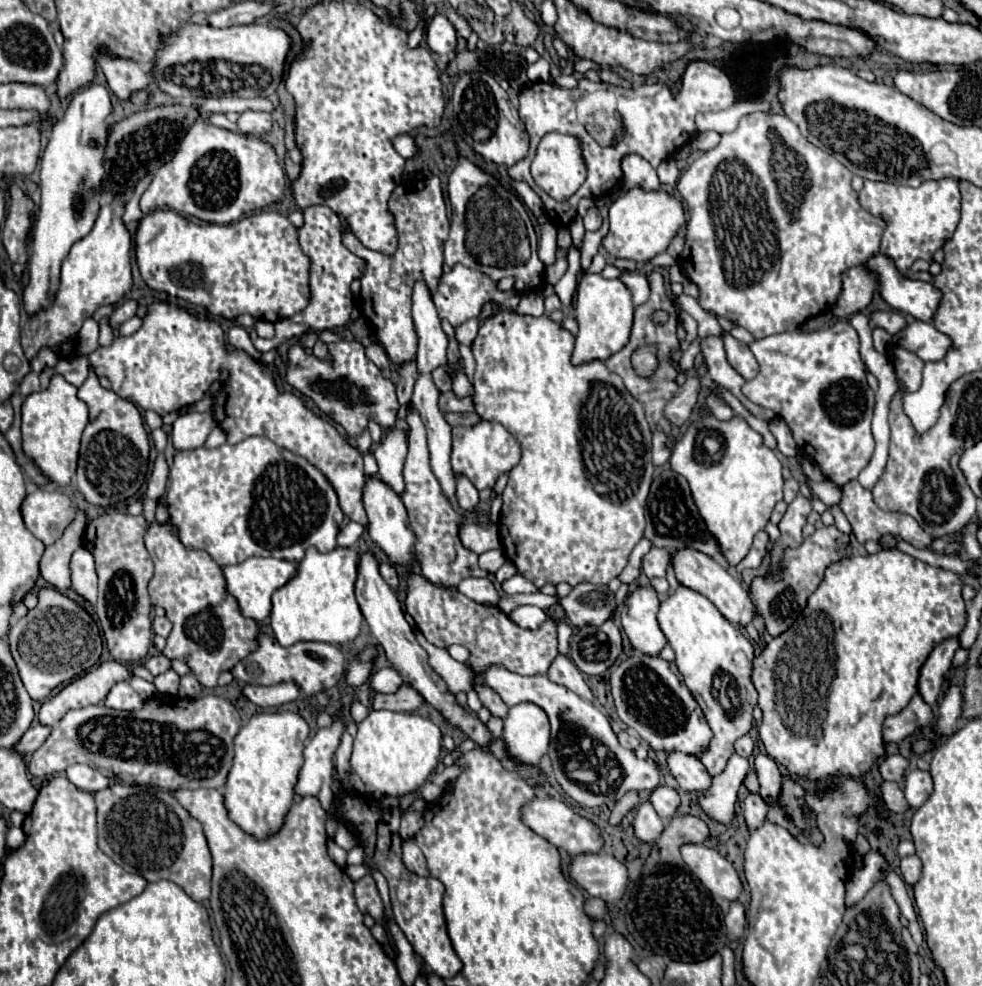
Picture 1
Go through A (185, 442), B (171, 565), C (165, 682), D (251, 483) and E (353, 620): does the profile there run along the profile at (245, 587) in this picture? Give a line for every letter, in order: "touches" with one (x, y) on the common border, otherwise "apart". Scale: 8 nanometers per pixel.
A: apart
B: touches (237, 600)
C: apart
D: touches (261, 556)
E: touches (280, 588)

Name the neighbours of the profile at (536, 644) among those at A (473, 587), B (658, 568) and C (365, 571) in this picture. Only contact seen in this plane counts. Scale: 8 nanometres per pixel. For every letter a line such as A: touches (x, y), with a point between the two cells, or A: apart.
A: touches (474, 600)
B: apart
C: touches (402, 606)

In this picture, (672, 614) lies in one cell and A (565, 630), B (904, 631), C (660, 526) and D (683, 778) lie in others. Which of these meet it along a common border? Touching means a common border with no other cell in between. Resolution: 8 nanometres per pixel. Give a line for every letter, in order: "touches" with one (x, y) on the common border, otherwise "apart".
A: apart
B: touches (752, 680)
C: apart
D: touches (704, 767)

